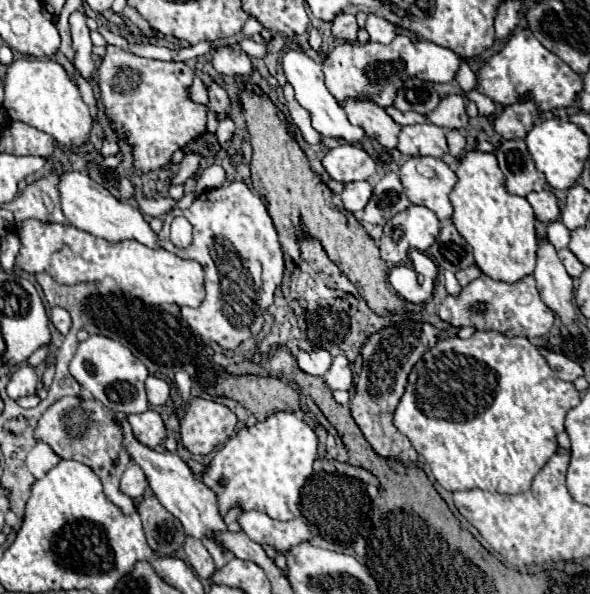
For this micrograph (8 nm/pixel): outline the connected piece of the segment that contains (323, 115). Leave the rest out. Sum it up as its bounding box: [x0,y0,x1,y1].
[282,50,366,144]

